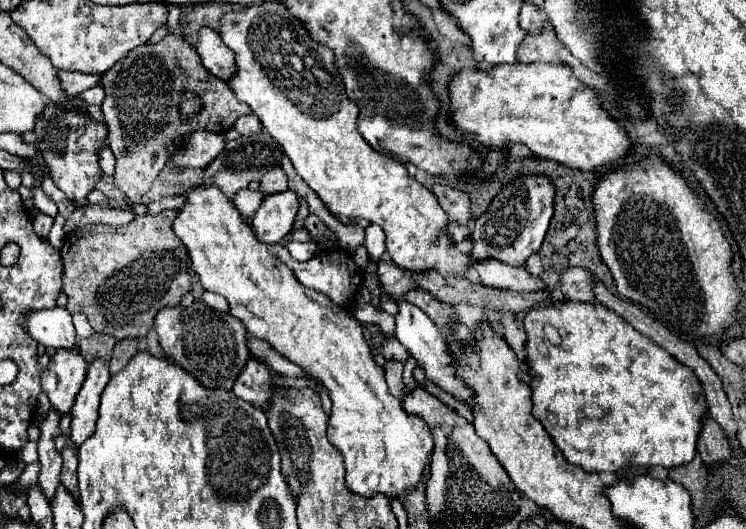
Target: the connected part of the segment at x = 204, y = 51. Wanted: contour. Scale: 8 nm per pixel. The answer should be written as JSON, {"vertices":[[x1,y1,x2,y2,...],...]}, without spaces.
{"vertices":[[202,25,196,33,194,49,208,71,212,71,218,79,230,79,230,73,234,73,234,55,230,55,230,49,222,43,218,31]]}

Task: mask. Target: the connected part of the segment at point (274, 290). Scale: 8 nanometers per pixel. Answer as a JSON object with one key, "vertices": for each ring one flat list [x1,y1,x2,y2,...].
{"vertices":[[216,187,190,189,186,191,186,199,188,205,180,209,174,221,174,233,186,245,192,259,192,269,198,273,202,287,226,297,230,303,230,313,242,319,254,337,268,341,274,351,292,363,298,363,298,367,302,367,310,377,328,389,332,401,328,439,344,457,346,485,350,491,364,497,376,493,384,493,388,497,408,495,418,485,434,443,430,439,426,421,418,415,406,413,400,405,400,399,388,391,384,369,376,365,372,349,364,339,364,325,348,309,332,303,320,291,302,287,294,279,294,273,272,251,268,251,268,245,254,237,250,225,242,221,230,199,222,197]]}

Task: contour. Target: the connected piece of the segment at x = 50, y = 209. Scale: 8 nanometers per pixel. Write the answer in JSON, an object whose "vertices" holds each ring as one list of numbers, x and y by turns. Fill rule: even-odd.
{"vertices":[[34,171,34,187,32,187,32,193,34,193,34,207,40,209,42,213,50,215,50,217,56,217,58,209,54,205,54,201,42,191,42,175,38,175,38,171]]}

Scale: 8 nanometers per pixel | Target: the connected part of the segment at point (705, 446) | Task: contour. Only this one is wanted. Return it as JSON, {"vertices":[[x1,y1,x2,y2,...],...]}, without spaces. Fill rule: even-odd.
{"vertices":[[706,415,702,421,702,431,698,437,698,453,706,465,712,465,720,459,728,459,730,455,726,433,710,415]]}

